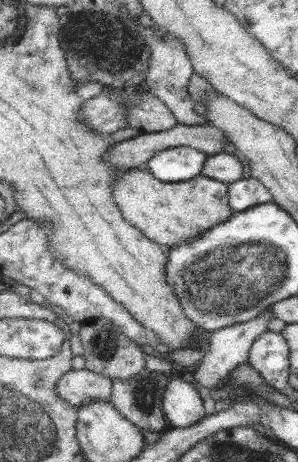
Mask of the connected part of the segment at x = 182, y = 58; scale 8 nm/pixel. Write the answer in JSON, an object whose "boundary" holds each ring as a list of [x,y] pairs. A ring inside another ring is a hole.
{"boundary":[[[151,27],[144,33],[144,39],[147,39],[148,48],[152,48],[152,59],[146,75],[146,84],[149,87],[149,91],[167,104],[179,119],[180,124],[198,126],[208,123],[205,116],[194,112],[195,101],[188,93],[188,83],[190,83],[190,77],[194,75],[195,68],[190,56],[188,56],[188,52],[186,52],[186,47],[175,36],[171,36],[168,40],[158,39],[154,30],[155,27]]]}

